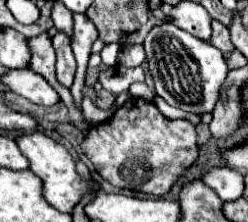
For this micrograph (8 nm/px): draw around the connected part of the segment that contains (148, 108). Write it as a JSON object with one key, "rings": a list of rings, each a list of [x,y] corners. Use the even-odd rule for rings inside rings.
{"rings":[[[129,98],[111,120],[91,128],[81,148],[103,180],[151,196],[167,194],[179,176],[199,158],[195,126],[189,120],[165,118],[153,102],[143,98]]]}

